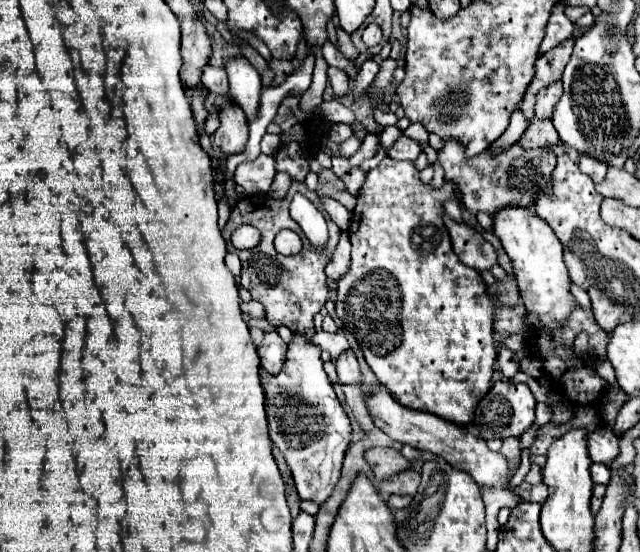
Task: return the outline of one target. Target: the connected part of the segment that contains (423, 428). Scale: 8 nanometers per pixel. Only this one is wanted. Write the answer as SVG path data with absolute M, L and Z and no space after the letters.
M379 388L375 392L369 394L367 398L367 406L369 412L373 416L373 422L393 440L409 444L417 450L425 450L431 452L435 456L445 458L453 468L467 472L479 486L485 488L501 488L501 490L509 490L511 484L511 470L509 470L509 462L503 454L499 452L491 452L485 444L485 440L473 436L471 432L467 432L463 426L457 426L453 422L447 422L435 414L429 412L419 412L419 410L411 410L407 406L401 406L387 388Z

